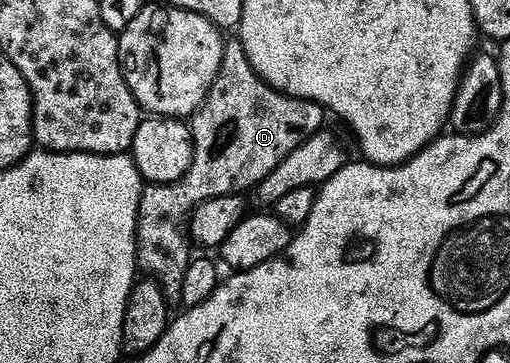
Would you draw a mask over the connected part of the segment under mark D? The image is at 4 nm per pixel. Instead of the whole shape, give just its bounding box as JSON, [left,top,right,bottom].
[135,40,325,306]

